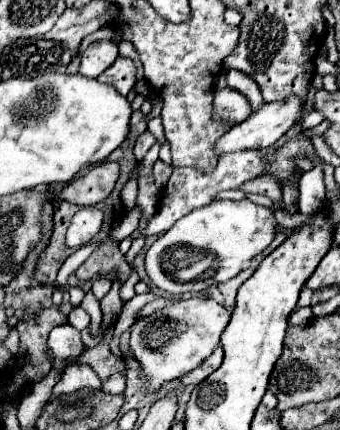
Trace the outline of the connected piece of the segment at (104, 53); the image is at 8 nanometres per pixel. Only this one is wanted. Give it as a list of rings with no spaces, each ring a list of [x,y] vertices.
[[[95,41],[91,43],[83,57],[81,57],[81,69],[79,73],[85,77],[97,77],[101,75],[109,65],[113,65],[113,61],[119,57],[119,47],[113,41]]]

